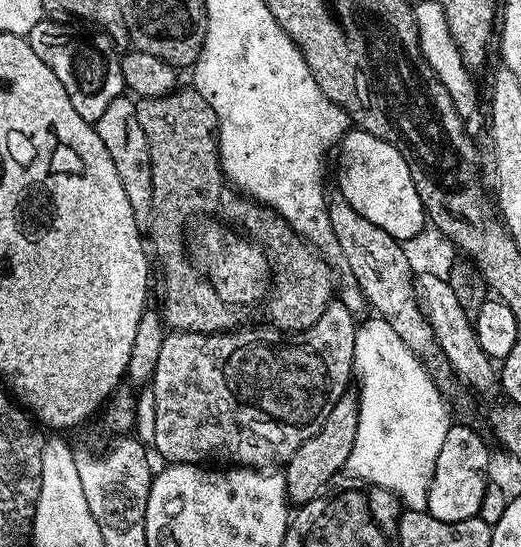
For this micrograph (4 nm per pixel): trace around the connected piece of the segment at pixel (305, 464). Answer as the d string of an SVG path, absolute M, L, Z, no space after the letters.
M348 391L329 411L329 419L297 451L285 462L282 470L284 479L287 481L287 496L296 506L312 501L314 497L324 492L340 476L339 468L346 466L349 455L353 451L353 439L357 435L357 415L359 414L359 398L354 392Z

